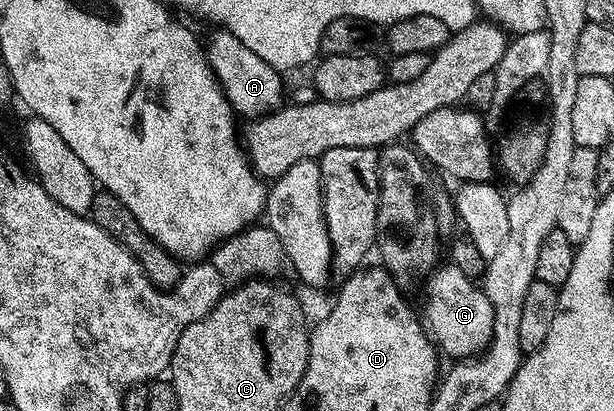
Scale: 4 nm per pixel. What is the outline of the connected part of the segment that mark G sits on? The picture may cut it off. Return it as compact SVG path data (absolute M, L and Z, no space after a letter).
M441 264L429 275L423 286L424 290L423 322L434 343L439 347L440 353L442 355L450 354L450 359L453 360L469 360L480 355L493 338L493 309L491 300L487 300L484 289L474 279L463 276L463 272L459 272L459 268L455 268L451 264Z

